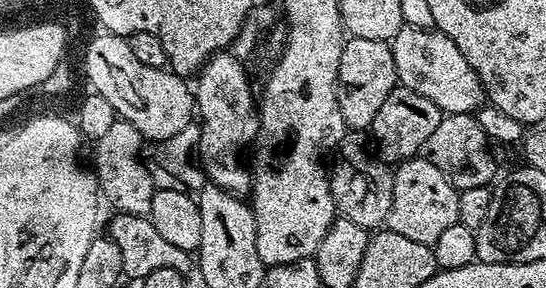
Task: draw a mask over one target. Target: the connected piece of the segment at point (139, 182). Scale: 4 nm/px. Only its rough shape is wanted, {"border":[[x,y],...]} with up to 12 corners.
{"border":[[117,119],[95,141],[97,189],[117,213],[147,216],[155,187],[144,139]]}

